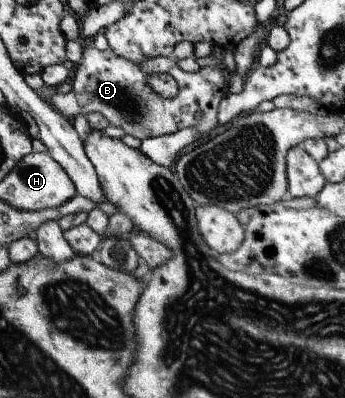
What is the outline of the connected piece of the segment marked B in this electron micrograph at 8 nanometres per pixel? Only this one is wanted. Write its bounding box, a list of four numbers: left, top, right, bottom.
[49,47,228,140]

